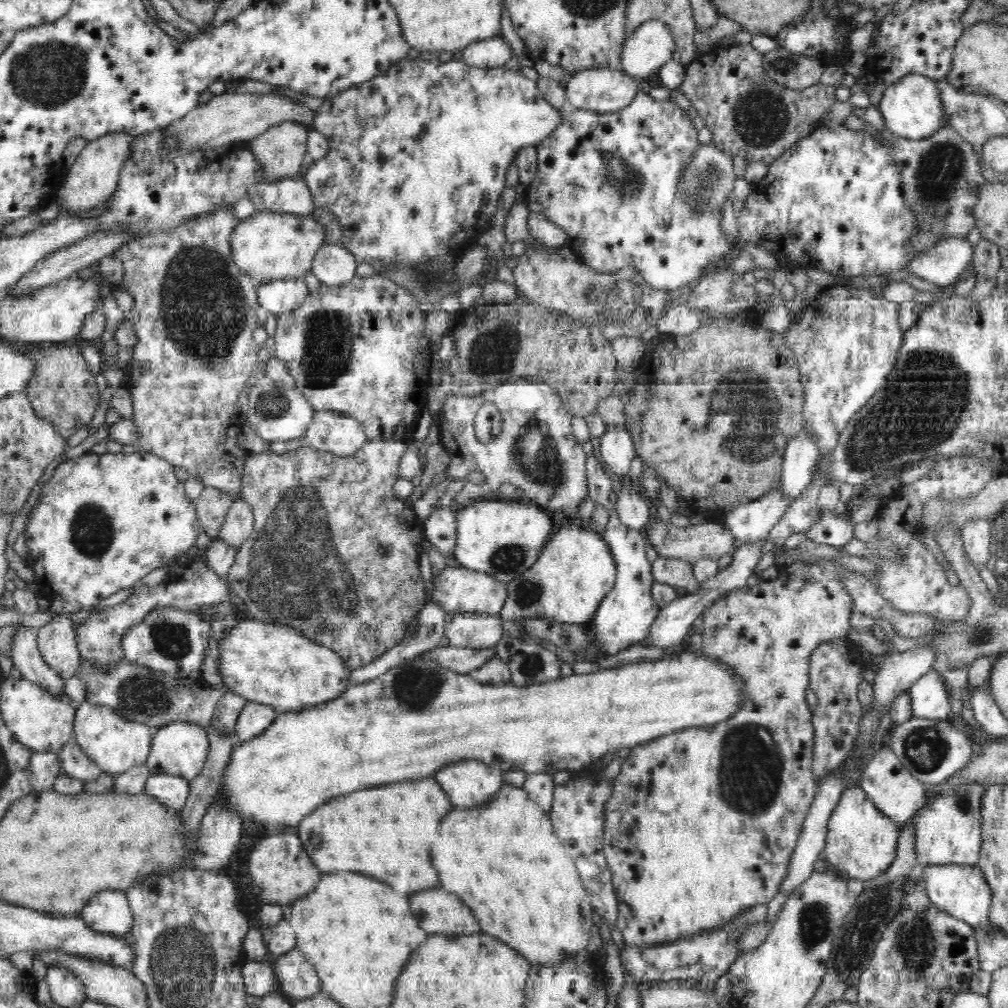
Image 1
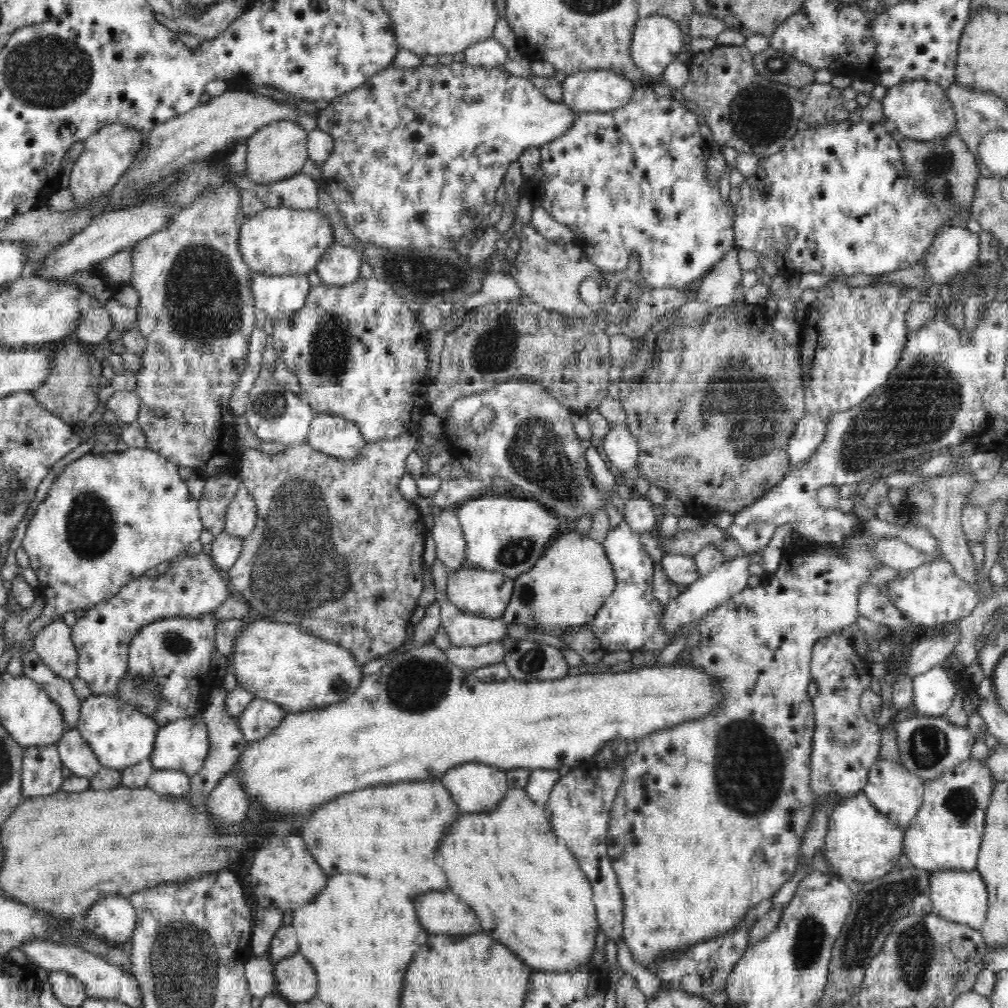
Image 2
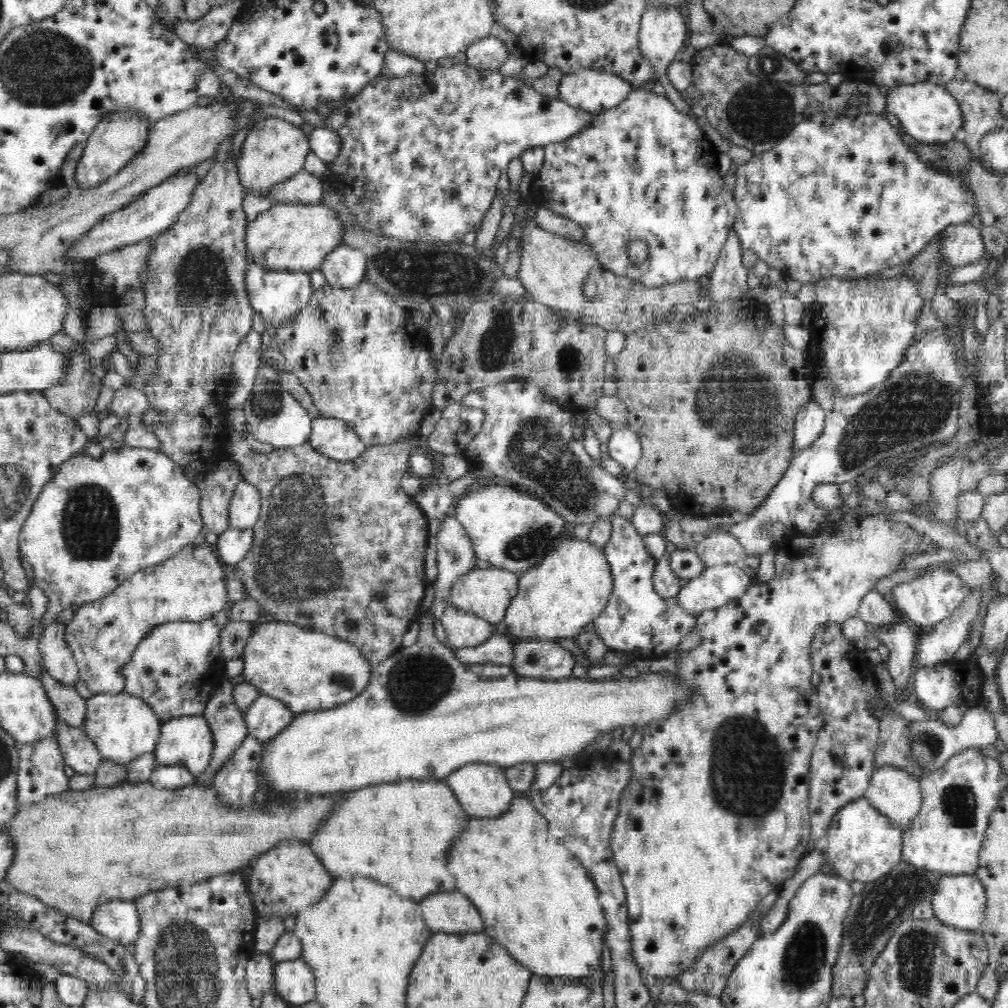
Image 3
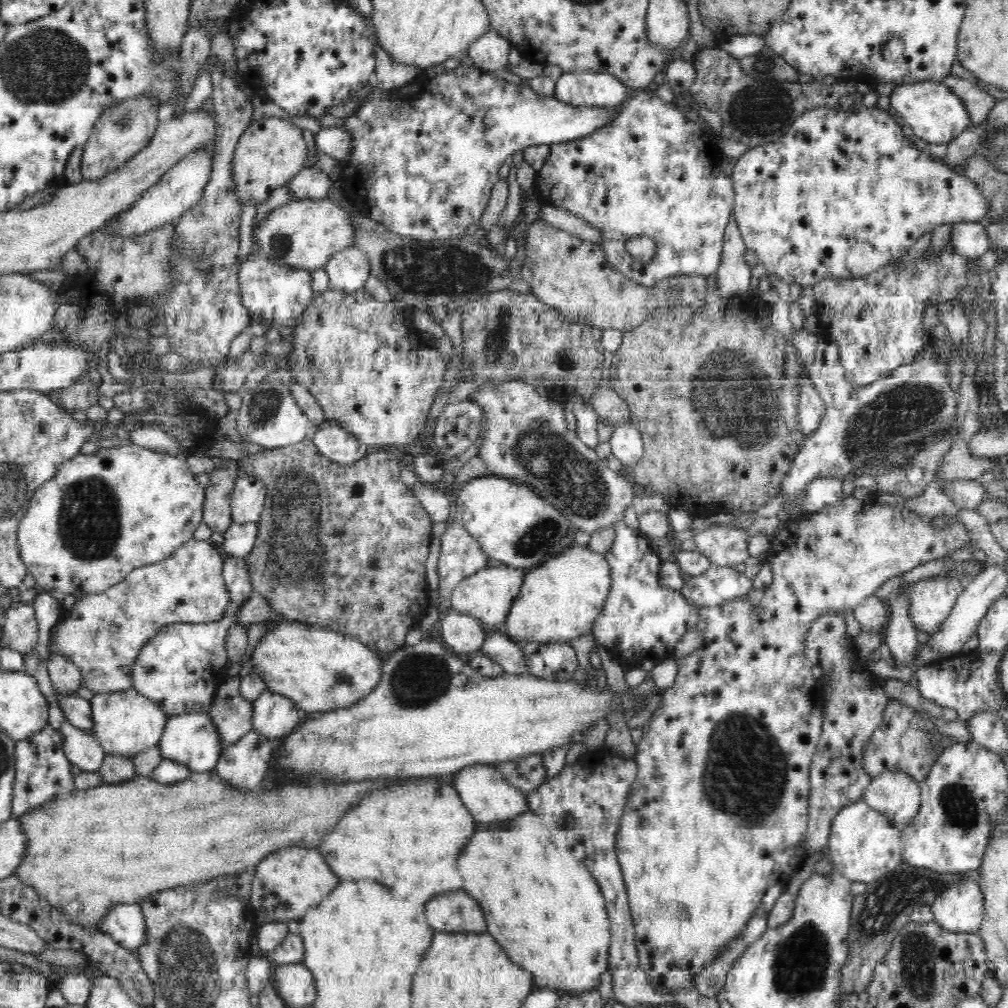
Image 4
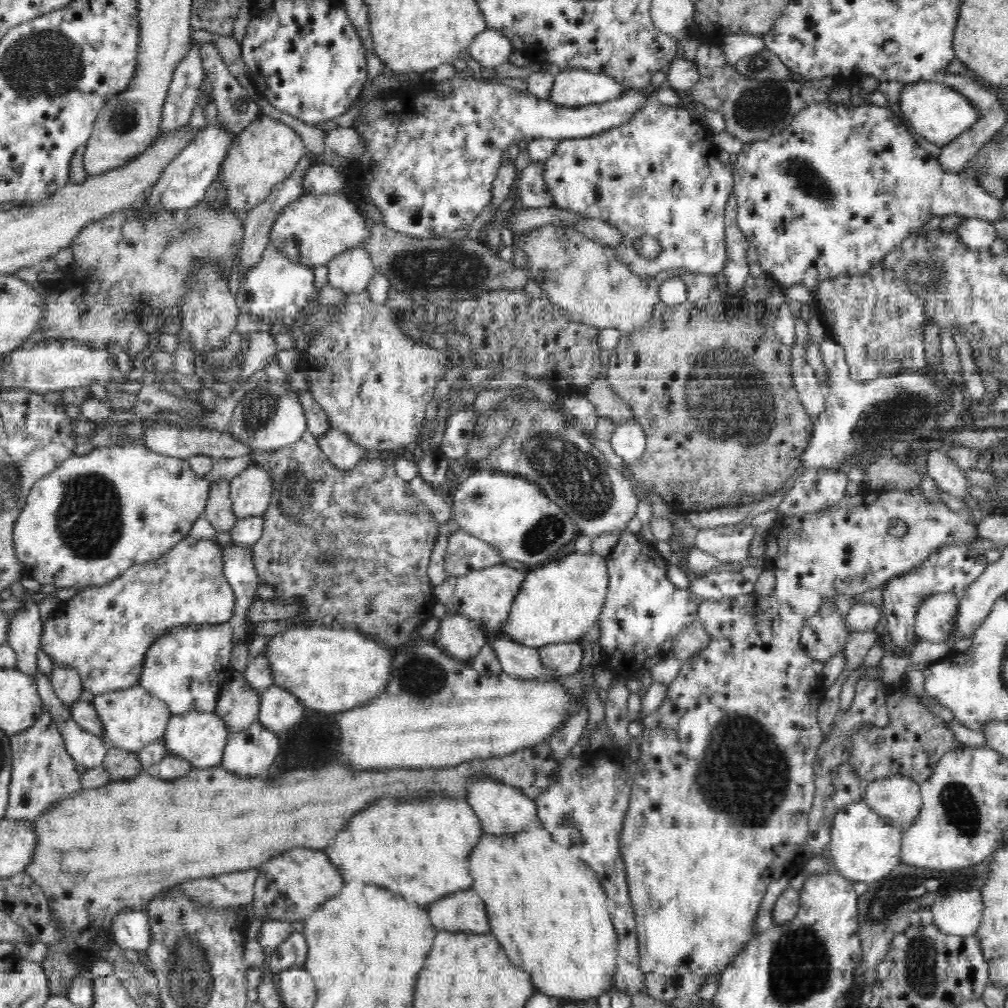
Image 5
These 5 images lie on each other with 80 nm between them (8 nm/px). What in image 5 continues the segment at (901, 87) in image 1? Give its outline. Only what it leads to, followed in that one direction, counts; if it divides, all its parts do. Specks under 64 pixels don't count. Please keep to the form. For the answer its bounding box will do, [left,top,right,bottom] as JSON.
[899,80,982,146]

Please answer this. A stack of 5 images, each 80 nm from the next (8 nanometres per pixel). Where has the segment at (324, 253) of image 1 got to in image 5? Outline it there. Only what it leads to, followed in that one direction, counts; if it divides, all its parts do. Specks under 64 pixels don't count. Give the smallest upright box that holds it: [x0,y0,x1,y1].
[328,246,376,295]

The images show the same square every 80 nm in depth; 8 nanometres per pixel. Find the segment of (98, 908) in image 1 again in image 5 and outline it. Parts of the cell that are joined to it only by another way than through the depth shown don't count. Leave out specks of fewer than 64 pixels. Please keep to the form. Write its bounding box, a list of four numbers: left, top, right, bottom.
[109,911,152,955]

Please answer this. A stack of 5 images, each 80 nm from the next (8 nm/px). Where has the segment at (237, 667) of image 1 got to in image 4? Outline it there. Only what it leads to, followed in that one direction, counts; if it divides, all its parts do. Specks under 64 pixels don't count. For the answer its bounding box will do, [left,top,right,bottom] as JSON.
[251,622,382,712]

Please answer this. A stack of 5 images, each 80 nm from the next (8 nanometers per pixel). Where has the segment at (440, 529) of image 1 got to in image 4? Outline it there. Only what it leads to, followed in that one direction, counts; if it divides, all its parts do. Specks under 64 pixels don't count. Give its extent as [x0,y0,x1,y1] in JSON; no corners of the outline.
[437,525,492,613]

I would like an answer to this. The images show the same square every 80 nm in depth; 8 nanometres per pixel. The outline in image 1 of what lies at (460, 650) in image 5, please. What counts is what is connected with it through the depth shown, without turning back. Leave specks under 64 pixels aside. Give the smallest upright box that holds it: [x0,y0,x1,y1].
[445,612,504,648]

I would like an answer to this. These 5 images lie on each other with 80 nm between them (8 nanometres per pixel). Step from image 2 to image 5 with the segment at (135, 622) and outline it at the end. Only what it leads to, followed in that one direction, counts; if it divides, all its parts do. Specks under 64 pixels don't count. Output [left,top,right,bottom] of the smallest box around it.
[40,537,236,695]

